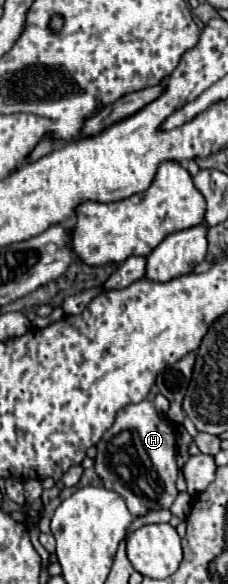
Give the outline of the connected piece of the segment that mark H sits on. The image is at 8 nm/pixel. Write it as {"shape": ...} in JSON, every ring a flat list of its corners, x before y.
{"shape":[[151,401,129,405,117,413,113,427,97,443,95,471,103,479,105,489,119,493,131,515,169,509,177,497,177,437,167,419,161,419]]}

